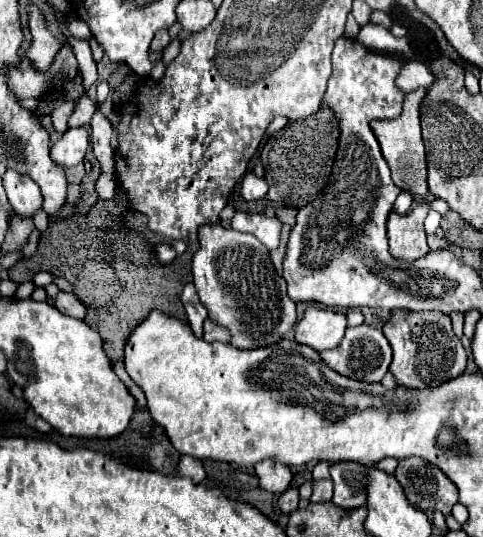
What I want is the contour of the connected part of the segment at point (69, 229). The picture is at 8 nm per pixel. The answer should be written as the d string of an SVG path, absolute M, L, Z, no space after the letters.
M90 149L92 171L80 181L82 197L76 203L76 211L68 219L58 219L42 233L42 245L34 255L38 271L48 271L54 277L64 277L74 287L74 295L84 303L84 321L100 331L104 339L104 351L110 361L122 359L124 341L128 331L146 319L154 309L168 315L184 317L180 301L182 289L192 281L190 253L178 255L172 263L162 265L156 257L154 245L144 239L142 233L126 227L126 213L114 199L104 201L96 195L94 183L100 175L100 163Z

